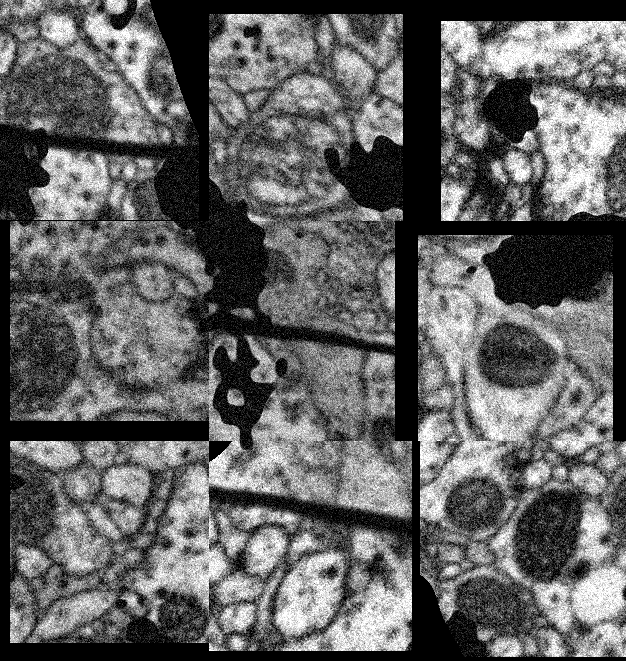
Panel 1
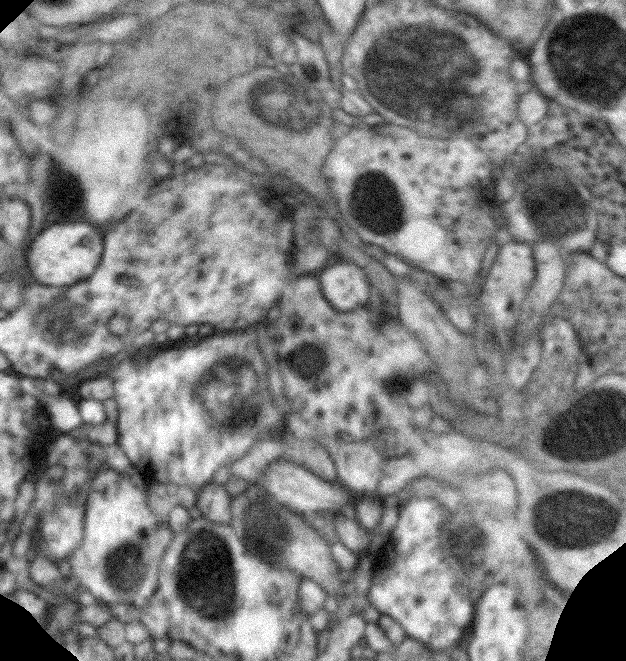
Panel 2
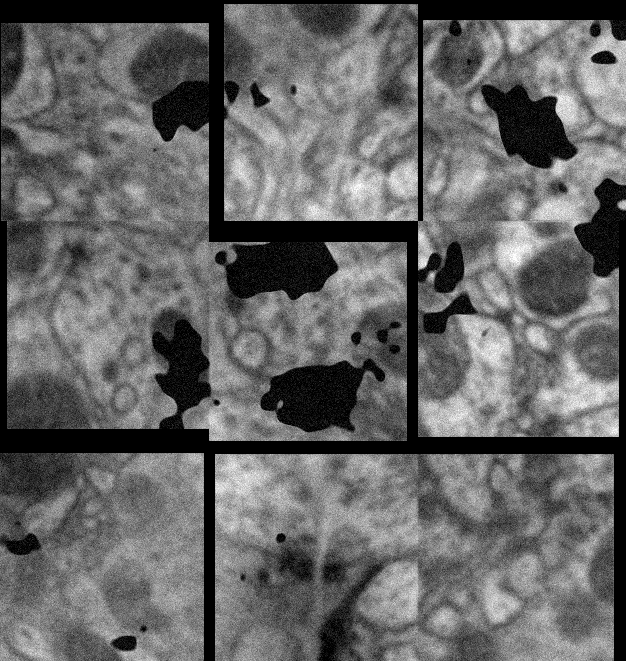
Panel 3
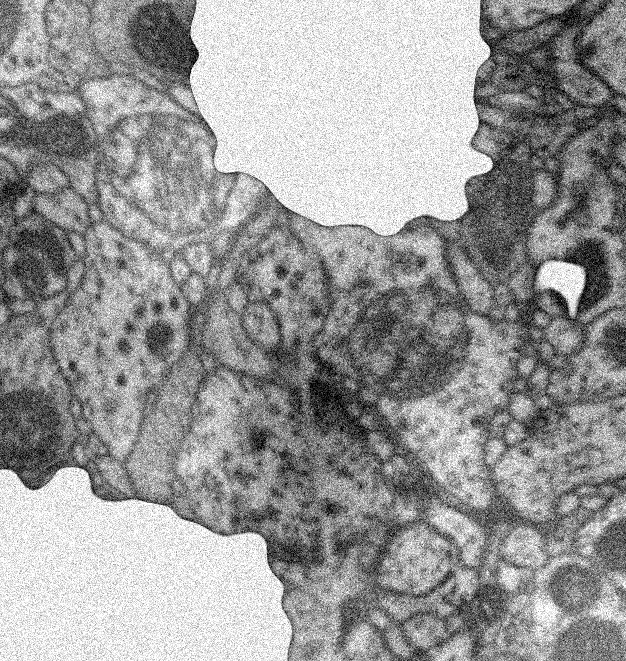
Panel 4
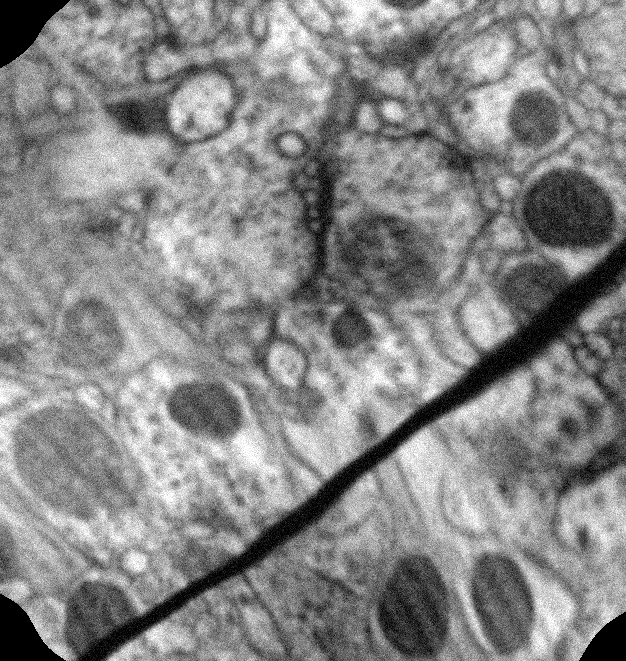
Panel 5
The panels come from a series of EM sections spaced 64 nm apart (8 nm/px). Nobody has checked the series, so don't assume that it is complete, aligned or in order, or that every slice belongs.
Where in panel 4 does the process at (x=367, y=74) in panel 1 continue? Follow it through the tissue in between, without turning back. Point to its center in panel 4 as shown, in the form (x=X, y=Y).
(x=70, y=212)

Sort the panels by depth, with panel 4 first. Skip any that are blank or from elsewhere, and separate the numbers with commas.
4, 3, 1, 5, 2

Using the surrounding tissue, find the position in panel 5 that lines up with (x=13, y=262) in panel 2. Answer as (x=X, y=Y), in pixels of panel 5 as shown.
(x=202, y=54)

